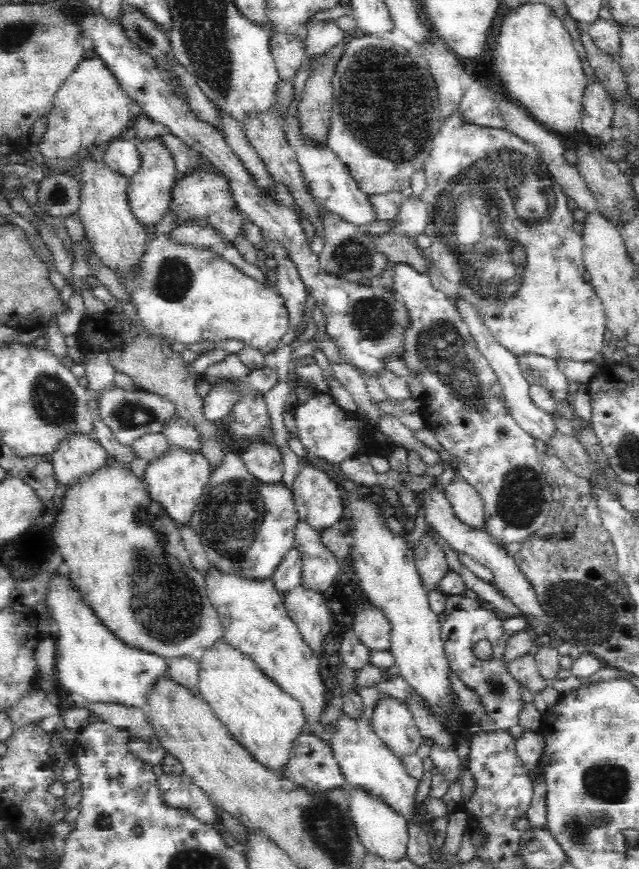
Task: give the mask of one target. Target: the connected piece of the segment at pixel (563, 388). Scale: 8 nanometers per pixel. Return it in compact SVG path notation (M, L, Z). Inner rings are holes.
M535 352L518 354L516 358L522 375L529 384L546 387L557 401L566 399L568 381L558 369L554 358Z

